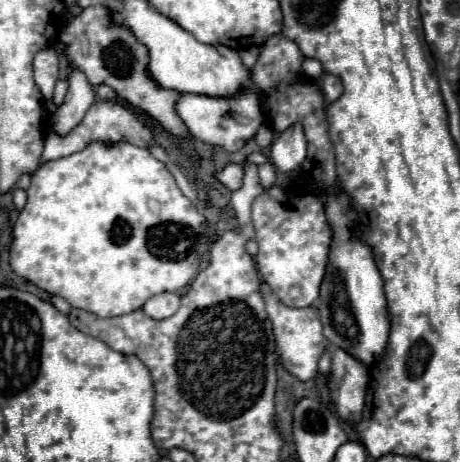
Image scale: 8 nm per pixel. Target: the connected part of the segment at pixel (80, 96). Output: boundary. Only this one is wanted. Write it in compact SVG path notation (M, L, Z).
M71 67L67 81L69 81L69 91L65 95L63 105L53 115L53 125L51 125L51 129L59 135L65 135L75 125L79 125L85 111L95 103L95 91L89 85L83 71L79 71L77 67Z

